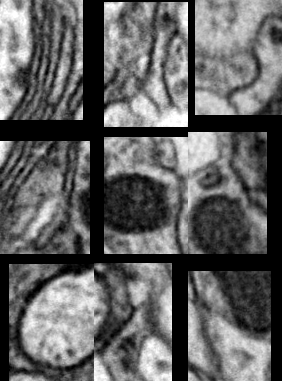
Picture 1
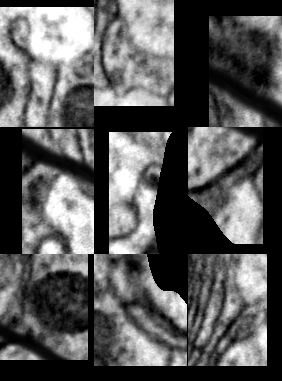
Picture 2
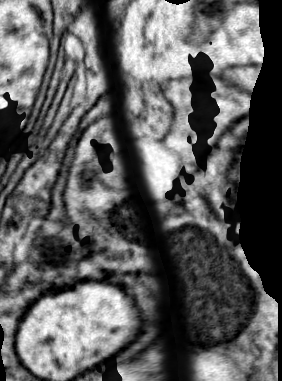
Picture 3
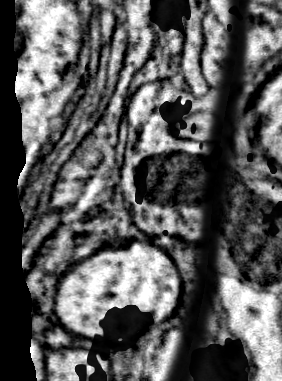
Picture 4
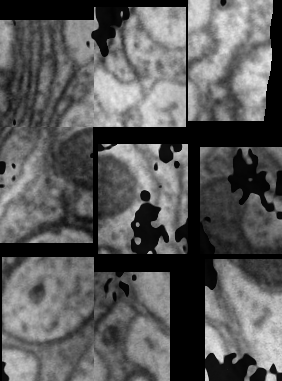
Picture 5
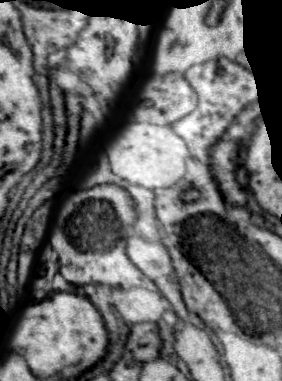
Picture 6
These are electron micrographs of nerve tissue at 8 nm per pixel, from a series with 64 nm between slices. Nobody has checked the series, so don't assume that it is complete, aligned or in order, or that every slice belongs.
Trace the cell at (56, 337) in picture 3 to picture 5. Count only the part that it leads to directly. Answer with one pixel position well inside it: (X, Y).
(55, 290)

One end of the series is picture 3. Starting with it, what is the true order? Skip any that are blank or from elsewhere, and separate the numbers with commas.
3, 6, 4, 1, 2, 5

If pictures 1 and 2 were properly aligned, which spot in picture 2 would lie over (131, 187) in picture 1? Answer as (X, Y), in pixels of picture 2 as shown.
(74, 287)

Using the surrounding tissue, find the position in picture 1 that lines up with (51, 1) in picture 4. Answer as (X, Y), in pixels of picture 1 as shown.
(8, 6)

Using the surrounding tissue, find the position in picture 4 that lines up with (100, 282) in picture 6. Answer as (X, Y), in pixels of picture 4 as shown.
(180, 233)

